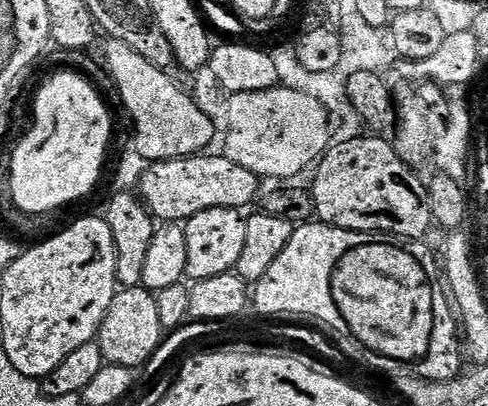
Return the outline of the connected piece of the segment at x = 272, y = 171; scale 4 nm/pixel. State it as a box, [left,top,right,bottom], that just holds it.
[224,85,331,181]

